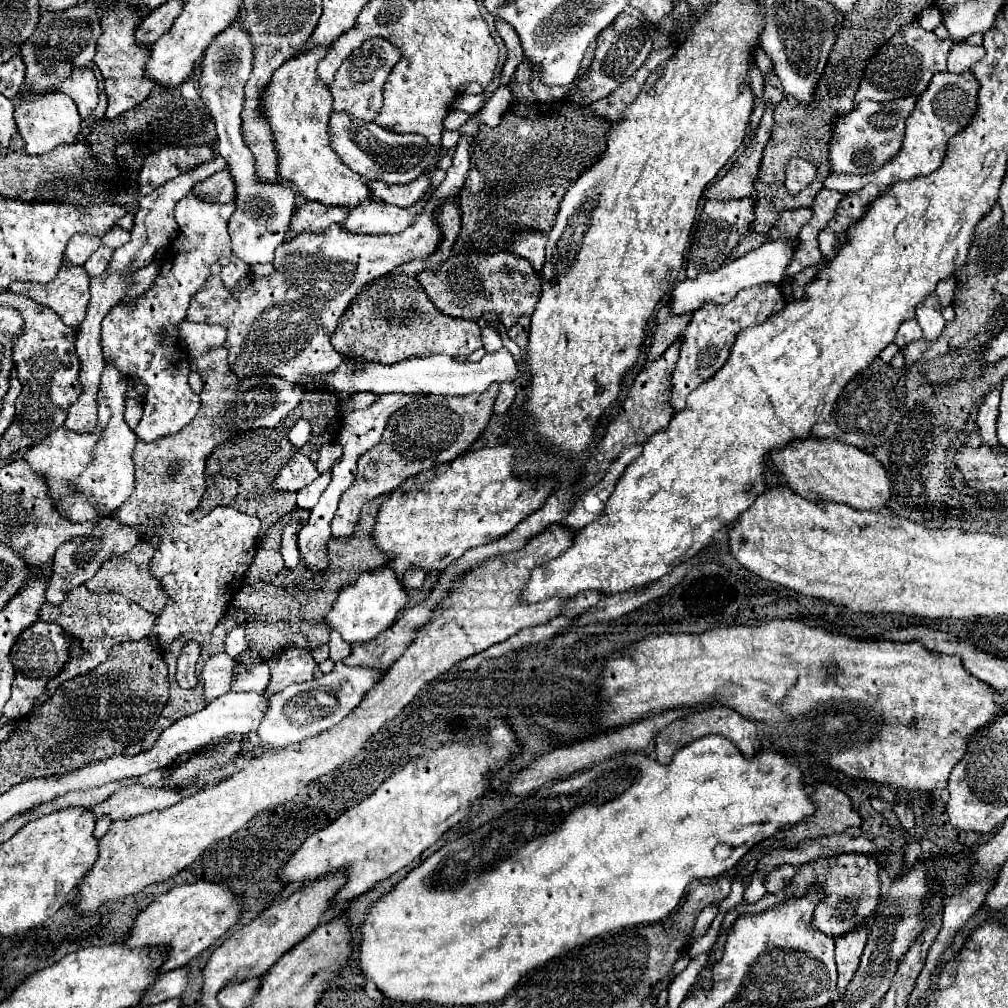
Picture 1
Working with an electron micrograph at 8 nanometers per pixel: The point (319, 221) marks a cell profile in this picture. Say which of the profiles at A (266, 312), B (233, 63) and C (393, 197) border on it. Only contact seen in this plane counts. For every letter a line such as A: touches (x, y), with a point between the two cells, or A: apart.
A: touches (316, 231)
B: touches (290, 222)
C: apart

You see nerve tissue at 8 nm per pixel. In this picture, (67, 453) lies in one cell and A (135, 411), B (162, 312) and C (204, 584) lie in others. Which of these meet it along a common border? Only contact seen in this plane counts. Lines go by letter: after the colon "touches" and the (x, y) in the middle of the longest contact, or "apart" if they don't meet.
A: touches (123, 416)
B: touches (117, 369)
C: touches (134, 475)

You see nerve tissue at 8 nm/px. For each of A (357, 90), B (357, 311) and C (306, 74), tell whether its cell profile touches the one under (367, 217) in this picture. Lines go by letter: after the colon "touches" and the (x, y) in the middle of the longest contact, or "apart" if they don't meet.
A: apart
B: apart
C: touches (360, 203)

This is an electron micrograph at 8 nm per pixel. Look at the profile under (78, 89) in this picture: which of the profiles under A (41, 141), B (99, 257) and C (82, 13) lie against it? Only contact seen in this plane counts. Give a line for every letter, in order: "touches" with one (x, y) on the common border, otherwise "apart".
A: touches (72, 102)
B: apart
C: touches (68, 74)

